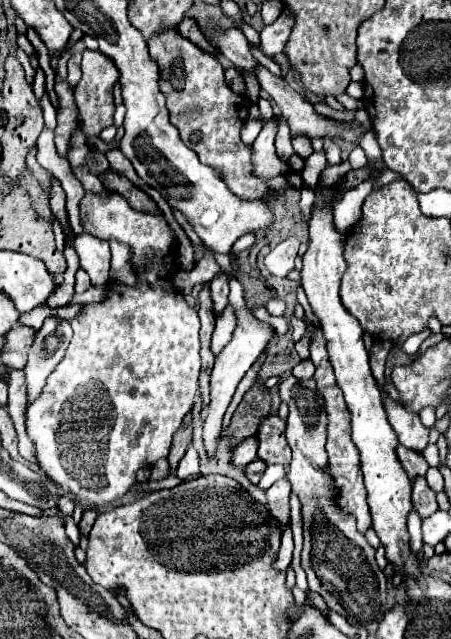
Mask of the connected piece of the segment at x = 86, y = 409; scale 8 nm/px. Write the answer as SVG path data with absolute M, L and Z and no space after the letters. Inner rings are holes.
M87 191L87 195L81 201L81 223L83 223L85 233L89 233L89 235L95 235L95 237L105 239L105 241L117 239L117 241L127 243L131 247L133 265L135 265L135 271L139 275L139 283L135 287L109 285L109 295L107 295L107 299L103 303L85 305L83 311L71 321L73 339L69 343L69 349L67 349L65 357L61 359L61 363L55 367L55 371L45 381L45 387L43 387L41 395L27 407L27 423L25 425L27 425L27 435L29 435L29 439L33 441L33 447L35 447L35 459L37 459L39 469L53 483L57 483L63 491L67 491L75 503L81 503L83 507L89 507L89 509L99 509L99 507L107 507L107 505L115 503L117 499L121 499L131 489L131 485L137 481L137 471L139 469L149 469L159 459L169 457L173 435L179 429L183 417L191 411L191 407L195 403L195 395L199 391L199 383L197 383L199 369L201 369L201 359L199 359L199 317L197 317L197 311L193 307L189 307L185 303L183 295L173 287L173 275L177 271L177 267L175 267L175 251L173 251L175 233L173 233L173 229L169 227L169 223L165 221L163 215L147 215L147 213L135 211L135 209L131 209L127 205L127 201L119 193L113 193L113 197L109 201L103 201L99 195Z

